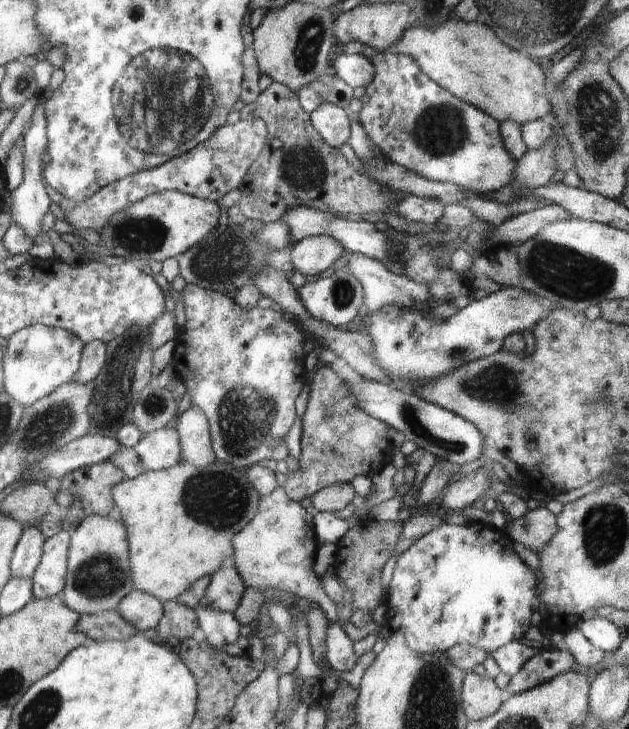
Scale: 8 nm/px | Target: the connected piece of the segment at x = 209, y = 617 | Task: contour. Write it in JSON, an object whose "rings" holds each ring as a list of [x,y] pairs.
{"rings":[[[200,605],[195,609],[199,627],[206,636],[206,642],[217,649],[225,644],[235,648],[235,640],[240,635],[240,623],[231,612],[213,609],[210,605]]]}

